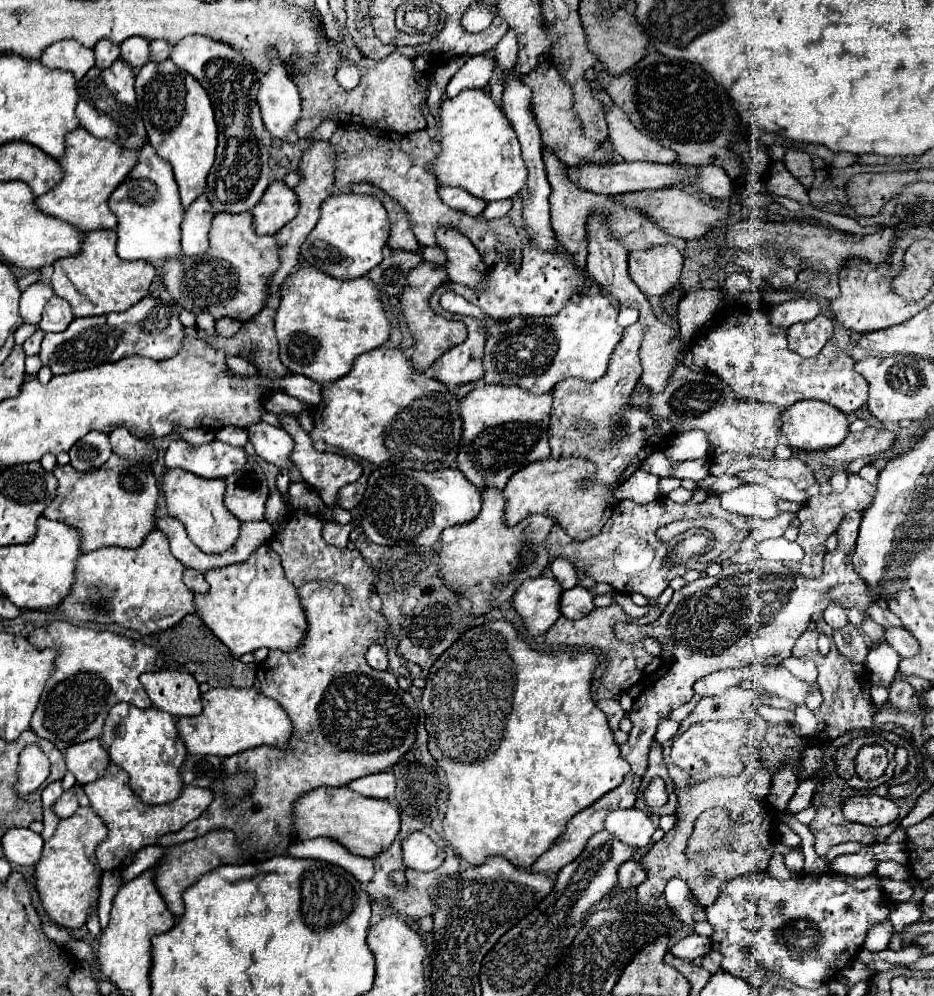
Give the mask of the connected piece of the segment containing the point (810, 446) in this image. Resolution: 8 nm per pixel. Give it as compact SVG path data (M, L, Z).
M802 400L792 404L790 408L786 408L780 414L780 422L782 422L782 434L786 436L788 444L792 448L798 450L828 450L834 448L836 444L840 444L848 430L850 430L850 420L844 412L840 412L838 408L834 408L832 404L820 402L820 400Z

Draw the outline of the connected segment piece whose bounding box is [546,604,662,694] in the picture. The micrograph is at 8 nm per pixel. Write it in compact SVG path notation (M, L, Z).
M612 604L608 608L596 608L592 610L588 616L580 618L580 620L570 620L566 616L558 618L558 622L546 632L546 642L548 644L578 644L578 646L590 646L590 648L598 648L604 658L608 660L608 670L604 672L602 676L602 684L612 692L612 694L620 694L620 692L626 692L630 686L634 686L636 682L640 682L642 678L654 674L660 666L662 666L662 658L660 658L660 644L654 640L654 638L644 638L642 642L624 642L620 638L616 638L614 634L614 626L616 624L650 624L654 622L656 618L660 616L660 612L656 608L650 606L650 612L644 616L644 618L630 618L618 604Z

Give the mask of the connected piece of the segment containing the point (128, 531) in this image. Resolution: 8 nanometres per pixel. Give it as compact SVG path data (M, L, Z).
M112 454L102 468L82 474L66 464L56 466L54 476L58 478L58 494L44 516L74 526L82 536L82 552L92 552L102 546L138 548L146 534L156 528L160 492L152 468L146 462L130 462Z

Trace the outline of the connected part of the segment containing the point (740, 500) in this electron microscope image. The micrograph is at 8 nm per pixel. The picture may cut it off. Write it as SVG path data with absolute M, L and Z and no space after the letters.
M742 484L720 494L722 508L740 516L758 516L762 520L772 520L780 514L778 498L766 486Z

